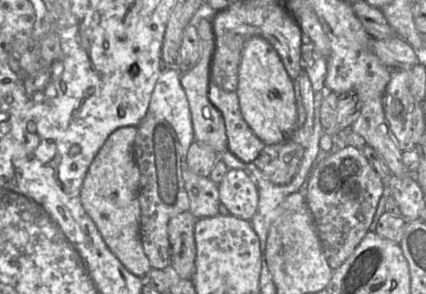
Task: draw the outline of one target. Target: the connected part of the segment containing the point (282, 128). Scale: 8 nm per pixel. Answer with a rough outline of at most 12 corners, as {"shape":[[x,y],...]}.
{"shape":[[260,36],[243,46],[236,93],[266,145],[292,135],[293,80]]}

